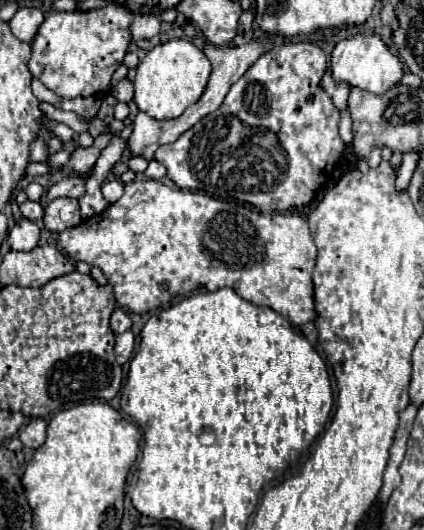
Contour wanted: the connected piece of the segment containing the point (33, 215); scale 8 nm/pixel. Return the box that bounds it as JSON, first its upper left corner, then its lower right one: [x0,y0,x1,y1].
[18,200,44,220]

